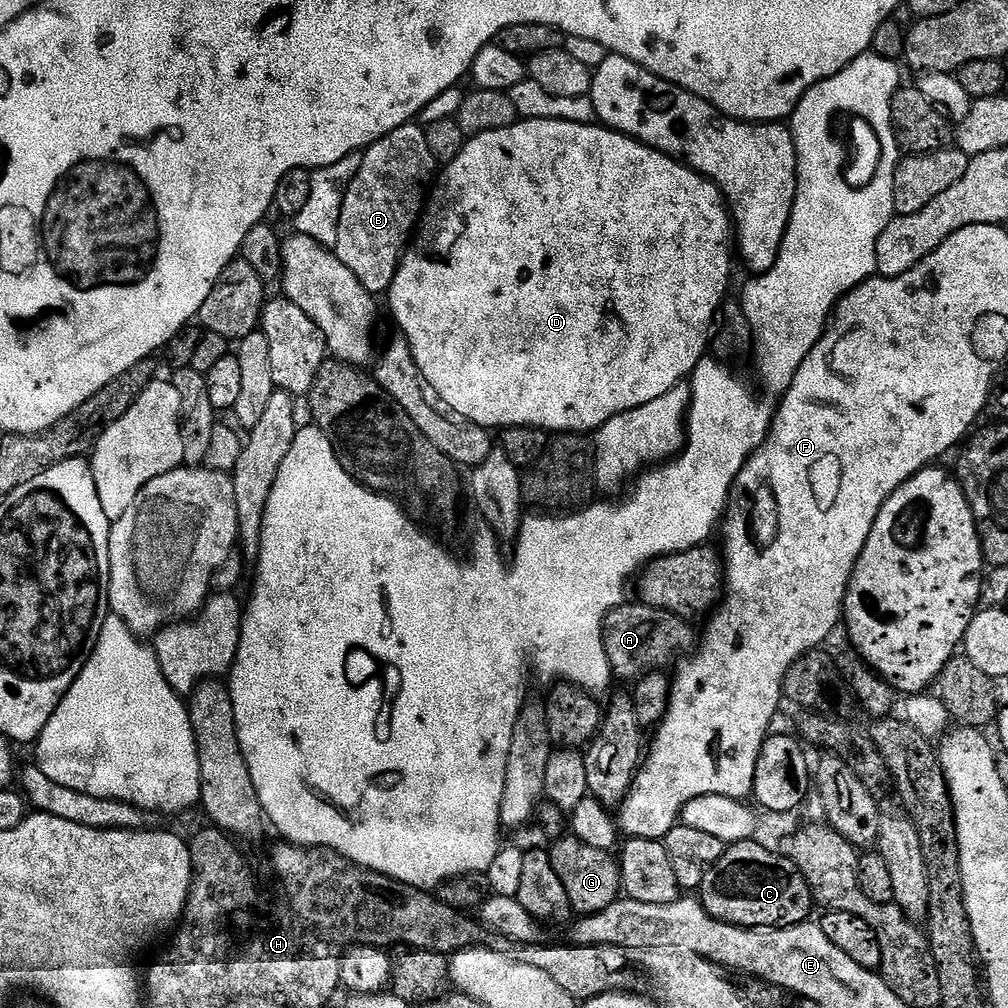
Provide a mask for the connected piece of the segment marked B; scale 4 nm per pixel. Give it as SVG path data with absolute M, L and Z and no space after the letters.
M416 122L403 124L364 149L362 166L344 195L334 251L342 266L368 292L387 293L394 282L394 274L426 207L426 197L437 172L438 165L434 154L430 154L424 128Z

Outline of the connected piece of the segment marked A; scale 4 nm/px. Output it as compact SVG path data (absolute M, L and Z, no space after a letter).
M626 602L610 610L604 620L604 649L613 677L620 679L621 676L627 682L632 682L653 670L667 669L668 663L671 665L677 657L689 651L687 648L692 636L688 628L689 625L680 617L639 602Z

